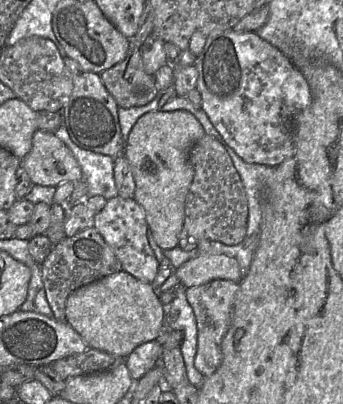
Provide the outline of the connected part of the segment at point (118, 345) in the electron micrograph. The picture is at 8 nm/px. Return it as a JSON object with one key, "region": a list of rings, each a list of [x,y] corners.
{"region":[[[124,270],[74,290],[65,305],[66,322],[82,337],[89,348],[126,358],[137,346],[155,340],[163,327],[163,304],[151,283],[136,279]]]}

